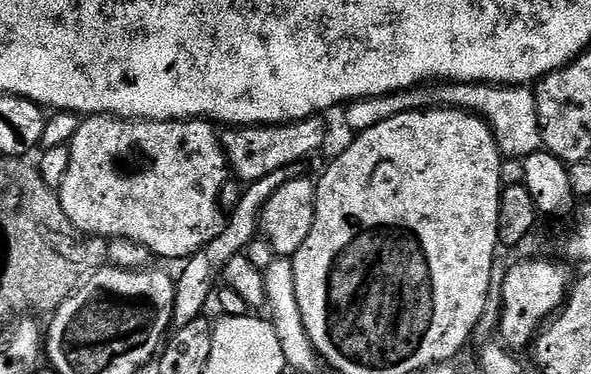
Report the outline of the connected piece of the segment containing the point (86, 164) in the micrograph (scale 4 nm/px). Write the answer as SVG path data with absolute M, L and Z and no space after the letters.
M93 115L82 120L83 123L75 131L75 136L69 141L71 156L69 157L68 171L64 175L64 181L58 187L59 200L65 209L65 217L69 217L71 224L92 237L102 237L108 241L128 239L134 243L145 245L145 249L151 251L152 256L163 259L179 259L186 261L192 255L198 253L210 240L216 239L221 230L221 218L219 219L219 194L223 186L229 180L229 168L227 156L223 154L221 135L208 120L205 119L177 119L174 123L162 123L161 121L149 121L148 119L117 119L114 115Z

